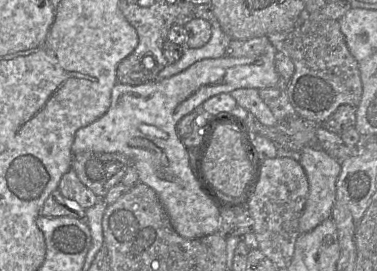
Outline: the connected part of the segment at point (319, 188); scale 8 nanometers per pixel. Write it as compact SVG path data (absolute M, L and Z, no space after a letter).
M305 147L299 163L309 182L309 193L299 219L299 233L306 233L332 215L341 162L320 147Z

